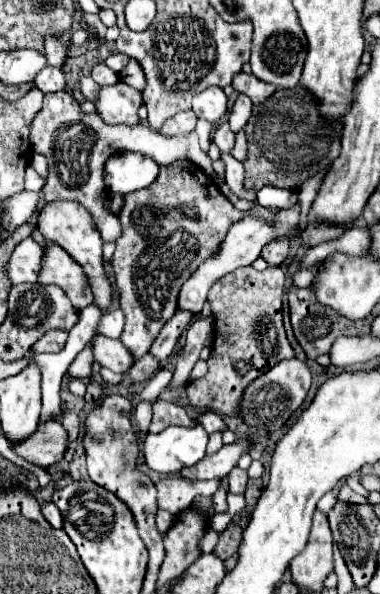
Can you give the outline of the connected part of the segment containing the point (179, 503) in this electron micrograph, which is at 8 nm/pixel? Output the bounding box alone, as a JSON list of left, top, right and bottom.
[158,476,220,514]

